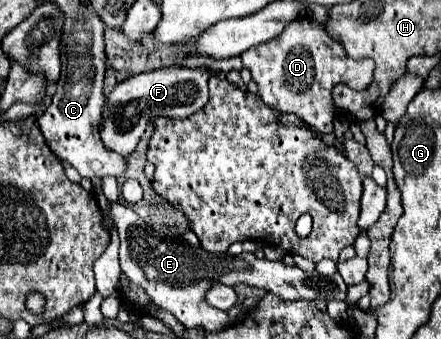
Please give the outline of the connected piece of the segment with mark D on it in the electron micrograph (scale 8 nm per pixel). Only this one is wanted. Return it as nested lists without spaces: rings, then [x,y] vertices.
[[[308,16],[288,22],[278,38],[246,50],[240,58],[250,70],[252,80],[258,84],[258,94],[266,106],[278,112],[294,112],[322,134],[332,132],[332,120],[336,114],[332,88],[343,83],[354,90],[364,90],[370,85],[374,70],[370,60],[352,60],[344,46],[326,32],[324,24]]]

